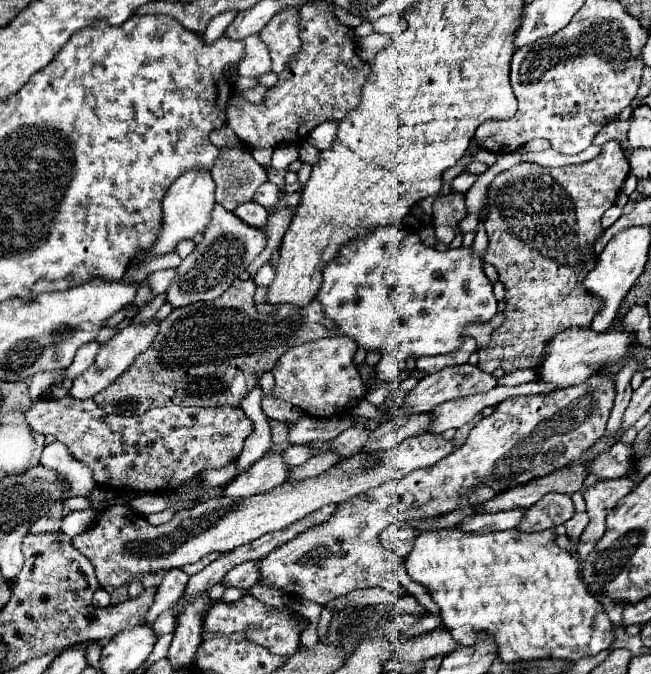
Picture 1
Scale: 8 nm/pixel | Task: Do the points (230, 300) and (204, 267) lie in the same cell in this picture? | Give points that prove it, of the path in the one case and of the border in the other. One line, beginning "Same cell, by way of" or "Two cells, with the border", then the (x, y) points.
Two cells, with the border (174, 309), (189, 306), (196, 302), (214, 301), (230, 288), (232, 282), (239, 279)

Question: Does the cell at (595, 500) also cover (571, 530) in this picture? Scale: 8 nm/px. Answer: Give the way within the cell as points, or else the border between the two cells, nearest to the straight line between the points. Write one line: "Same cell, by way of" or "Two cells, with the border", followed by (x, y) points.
Two cells, with the border (578, 542), (580, 536), (582, 535), (582, 532), (585, 530), (585, 527), (588, 525), (589, 522), (589, 516), (586, 514), (585, 511)

